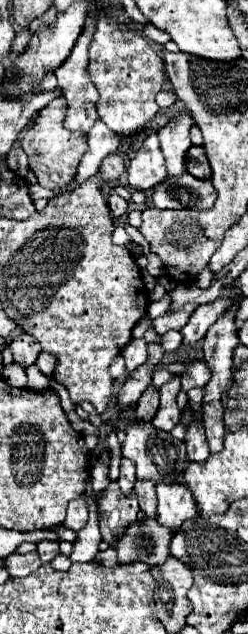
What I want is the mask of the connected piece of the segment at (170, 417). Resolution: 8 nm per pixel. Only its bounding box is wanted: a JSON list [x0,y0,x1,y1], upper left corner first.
[153,377,181,431]

